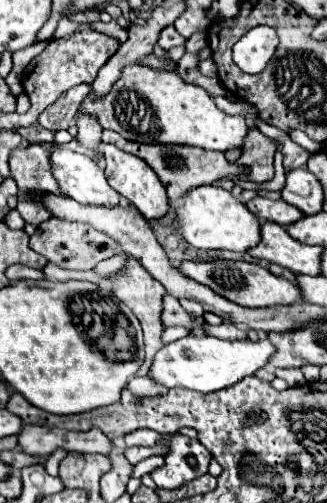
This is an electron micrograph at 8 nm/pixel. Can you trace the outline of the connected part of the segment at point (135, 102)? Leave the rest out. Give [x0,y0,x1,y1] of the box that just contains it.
[78,64,250,152]

